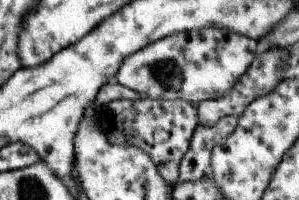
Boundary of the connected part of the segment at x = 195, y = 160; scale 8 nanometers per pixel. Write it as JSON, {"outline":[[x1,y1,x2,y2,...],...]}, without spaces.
{"outline":[[232,116,221,117,213,126,194,128,187,152,178,164,177,182,195,182,199,178,210,178,211,150,222,144,221,130,225,136,235,130,237,119]]}

